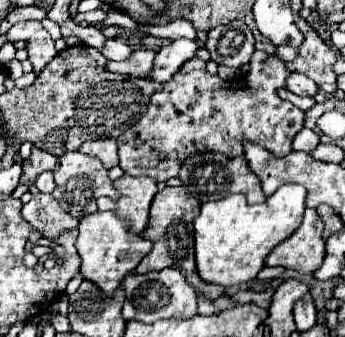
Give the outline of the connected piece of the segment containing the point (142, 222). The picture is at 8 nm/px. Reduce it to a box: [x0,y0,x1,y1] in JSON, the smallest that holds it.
[98,174,156,234]

